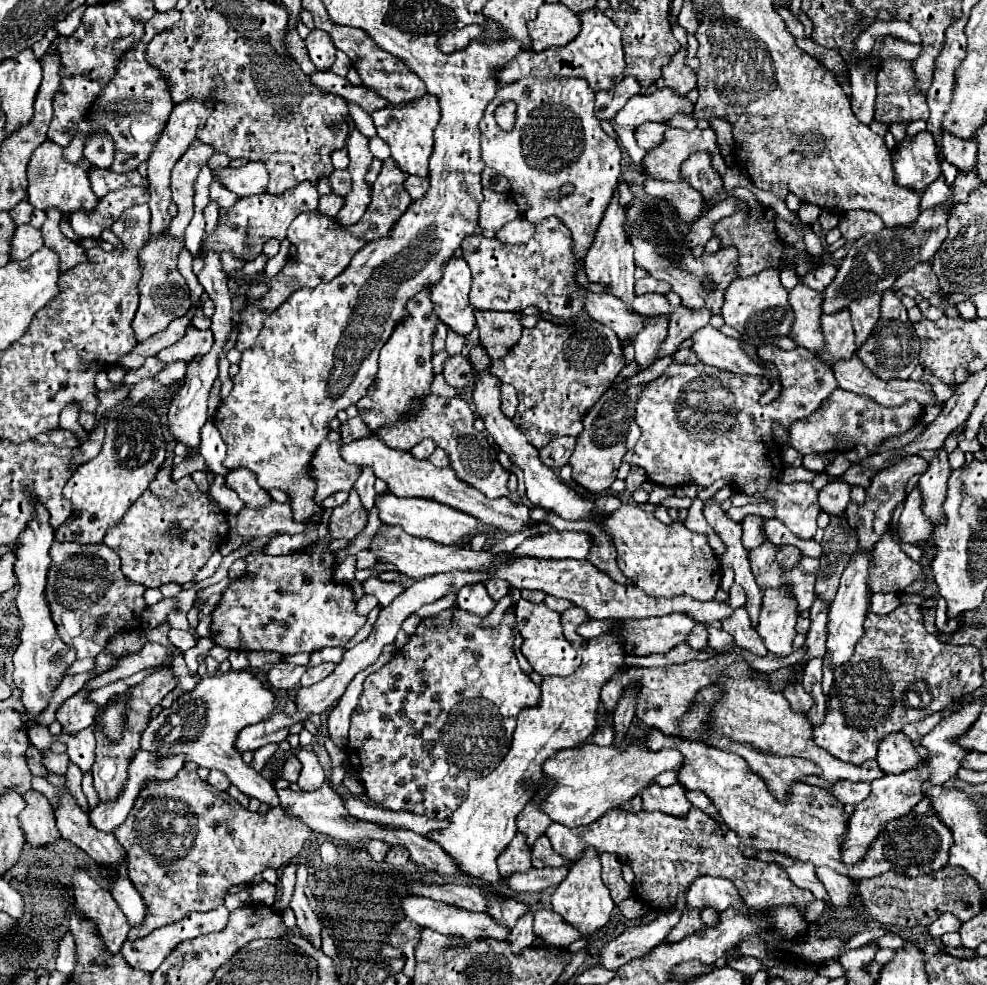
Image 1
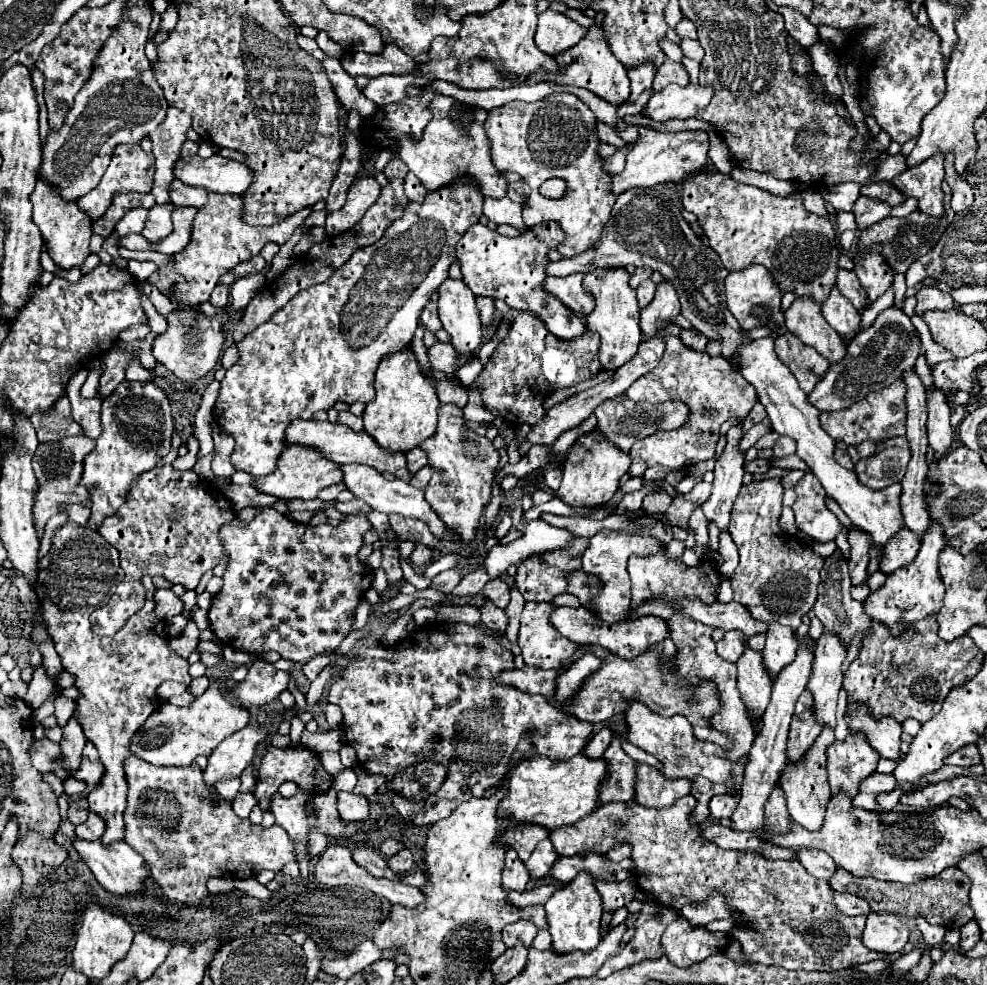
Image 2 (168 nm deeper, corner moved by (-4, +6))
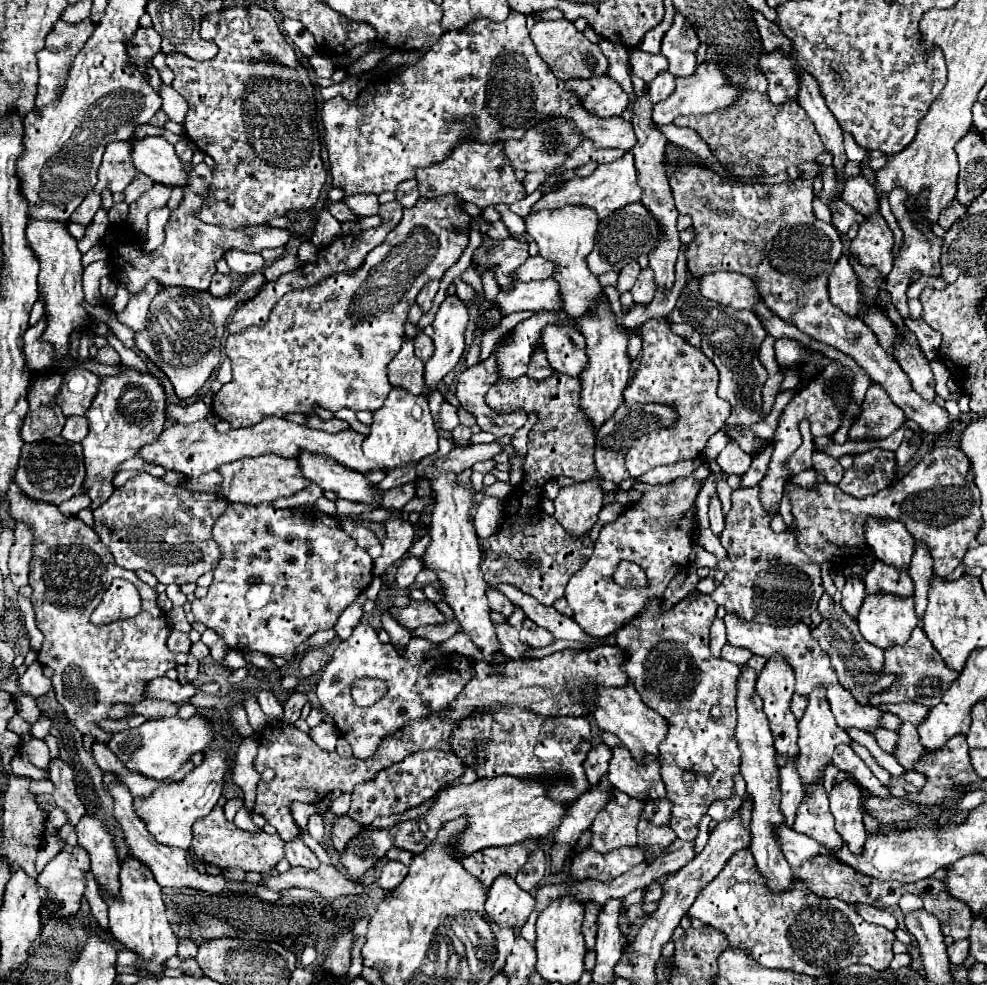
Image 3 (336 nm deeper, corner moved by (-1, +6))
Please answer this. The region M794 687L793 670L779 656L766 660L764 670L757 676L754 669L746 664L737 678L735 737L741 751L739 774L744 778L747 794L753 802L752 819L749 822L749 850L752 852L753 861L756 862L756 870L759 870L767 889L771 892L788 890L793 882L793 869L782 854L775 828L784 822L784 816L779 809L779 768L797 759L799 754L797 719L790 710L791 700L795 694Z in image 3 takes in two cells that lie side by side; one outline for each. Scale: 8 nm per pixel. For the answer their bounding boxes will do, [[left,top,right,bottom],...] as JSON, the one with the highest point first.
[[755,657,799,768],[735,664,793,892]]

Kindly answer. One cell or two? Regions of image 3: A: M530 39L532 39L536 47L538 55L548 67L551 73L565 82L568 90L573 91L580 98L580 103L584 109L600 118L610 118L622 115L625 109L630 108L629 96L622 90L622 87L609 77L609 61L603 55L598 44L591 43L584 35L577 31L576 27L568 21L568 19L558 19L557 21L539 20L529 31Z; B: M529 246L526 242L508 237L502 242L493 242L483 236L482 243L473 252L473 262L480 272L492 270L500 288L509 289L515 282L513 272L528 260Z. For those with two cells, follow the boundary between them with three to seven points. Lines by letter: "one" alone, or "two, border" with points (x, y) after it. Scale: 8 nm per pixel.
A: two, border (608, 76), (592, 76), (589, 79), (570, 78), (565, 82)
B: one

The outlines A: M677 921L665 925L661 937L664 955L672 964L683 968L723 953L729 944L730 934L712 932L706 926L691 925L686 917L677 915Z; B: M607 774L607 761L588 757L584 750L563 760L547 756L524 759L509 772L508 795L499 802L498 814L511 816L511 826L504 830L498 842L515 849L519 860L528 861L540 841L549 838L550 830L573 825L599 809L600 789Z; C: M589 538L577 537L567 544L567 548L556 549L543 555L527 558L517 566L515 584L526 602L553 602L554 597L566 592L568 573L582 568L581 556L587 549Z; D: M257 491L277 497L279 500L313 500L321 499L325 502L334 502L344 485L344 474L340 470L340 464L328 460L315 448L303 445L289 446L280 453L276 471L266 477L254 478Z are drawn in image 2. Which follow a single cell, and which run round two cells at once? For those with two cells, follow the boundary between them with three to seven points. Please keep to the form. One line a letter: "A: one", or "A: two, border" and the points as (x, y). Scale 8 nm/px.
A: one
B: two, border (511, 825), (513, 823), (535, 823), (550, 829)
C: one
D: two, border (343, 482), (339, 481), (323, 488), (317, 494), (318, 497)

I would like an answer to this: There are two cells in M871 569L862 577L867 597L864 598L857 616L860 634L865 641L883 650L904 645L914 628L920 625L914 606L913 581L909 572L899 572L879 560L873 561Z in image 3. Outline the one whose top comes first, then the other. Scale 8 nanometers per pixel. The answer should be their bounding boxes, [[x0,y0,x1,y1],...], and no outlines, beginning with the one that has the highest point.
[[862,560,913,598],[857,593,920,650]]

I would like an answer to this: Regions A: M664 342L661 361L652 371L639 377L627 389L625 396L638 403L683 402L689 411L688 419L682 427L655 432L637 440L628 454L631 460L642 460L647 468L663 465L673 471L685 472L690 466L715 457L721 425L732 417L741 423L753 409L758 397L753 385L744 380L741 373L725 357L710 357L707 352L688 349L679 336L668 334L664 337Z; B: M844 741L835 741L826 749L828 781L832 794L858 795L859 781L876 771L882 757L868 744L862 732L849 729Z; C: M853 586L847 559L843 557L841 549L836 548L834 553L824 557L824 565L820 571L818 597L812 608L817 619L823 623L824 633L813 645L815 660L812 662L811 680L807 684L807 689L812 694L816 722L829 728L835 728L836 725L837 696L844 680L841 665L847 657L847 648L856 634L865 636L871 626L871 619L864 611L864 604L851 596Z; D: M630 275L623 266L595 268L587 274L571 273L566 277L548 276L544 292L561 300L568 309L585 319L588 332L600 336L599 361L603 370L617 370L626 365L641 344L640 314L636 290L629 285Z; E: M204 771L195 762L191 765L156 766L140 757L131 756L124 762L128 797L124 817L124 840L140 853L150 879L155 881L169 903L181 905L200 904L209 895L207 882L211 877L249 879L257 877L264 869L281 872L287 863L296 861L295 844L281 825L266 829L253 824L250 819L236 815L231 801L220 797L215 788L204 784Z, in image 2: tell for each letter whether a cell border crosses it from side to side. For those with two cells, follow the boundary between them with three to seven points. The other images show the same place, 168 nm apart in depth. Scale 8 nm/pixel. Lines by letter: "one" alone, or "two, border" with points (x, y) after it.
A: one
B: one
C: two, border (824, 632), (834, 632), (845, 644), (846, 648)
D: two, border (583, 275), (581, 278), (582, 284), (594, 299), (594, 306), (584, 318)
E: one

